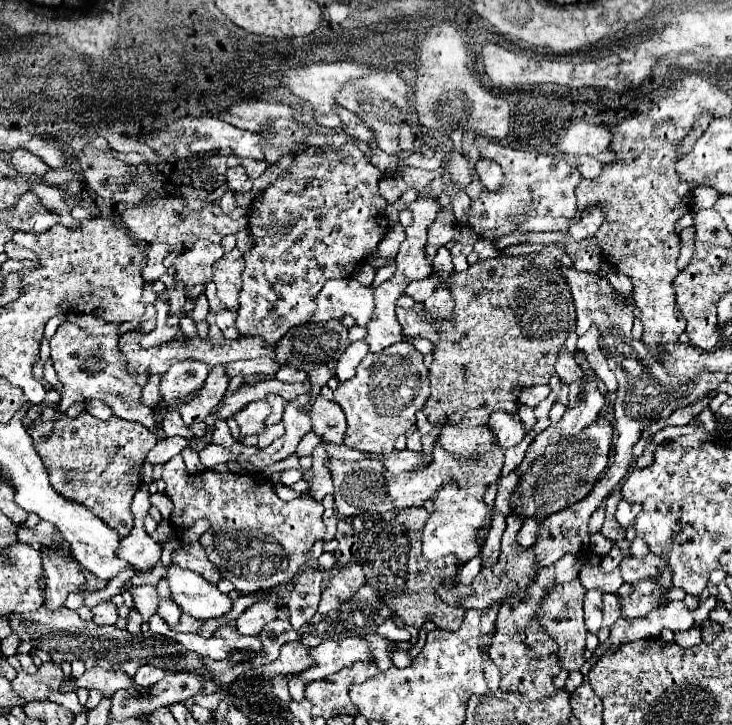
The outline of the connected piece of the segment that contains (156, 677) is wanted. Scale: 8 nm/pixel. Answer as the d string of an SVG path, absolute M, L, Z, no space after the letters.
M142 665L138 669L138 673L134 675L134 681L140 685L140 687L152 687L156 685L160 679L164 679L164 671L154 667L154 665Z

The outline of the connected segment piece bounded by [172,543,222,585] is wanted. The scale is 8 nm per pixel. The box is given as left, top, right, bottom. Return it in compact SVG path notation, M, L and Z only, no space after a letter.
M182 543L178 549L174 549L172 553L172 563L176 563L182 569L192 569L198 571L200 575L204 575L210 583L218 583L222 579L220 569L216 569L208 557L206 551L200 543Z

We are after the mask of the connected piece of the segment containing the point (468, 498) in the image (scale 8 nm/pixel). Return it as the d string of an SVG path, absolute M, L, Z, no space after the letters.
M451 482L444 484L438 490L436 501L434 501L434 511L430 513L430 519L424 527L422 535L422 551L426 559L438 559L444 555L454 555L460 565L468 563L476 555L480 555L482 545L478 543L478 531L486 527L494 519L494 511L488 511L488 505L484 503L484 493L488 487L484 485L472 485L472 487L458 488Z

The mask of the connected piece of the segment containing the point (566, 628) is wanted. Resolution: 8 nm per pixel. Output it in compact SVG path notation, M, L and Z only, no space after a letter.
M572 579L570 583L564 585L552 585L544 599L540 609L536 611L536 619L542 625L542 629L548 633L550 639L556 641L558 645L558 665L566 671L578 671L584 665L584 649L586 649L586 629L584 629L584 585L580 583L580 579Z

